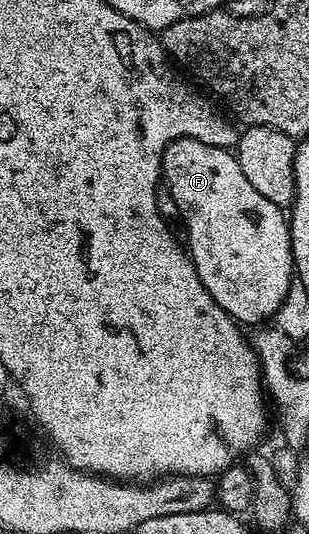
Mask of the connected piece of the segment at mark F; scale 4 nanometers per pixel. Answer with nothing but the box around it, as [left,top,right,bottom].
[161,138,293,324]

